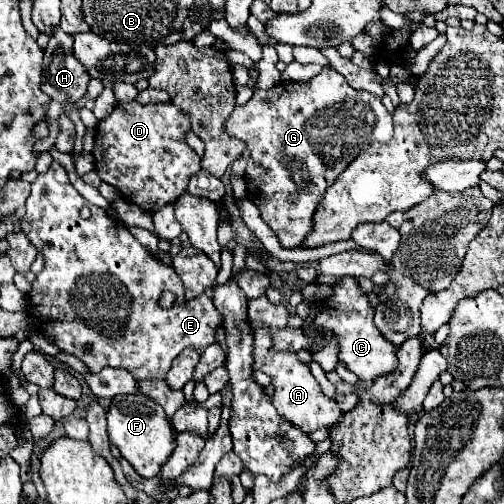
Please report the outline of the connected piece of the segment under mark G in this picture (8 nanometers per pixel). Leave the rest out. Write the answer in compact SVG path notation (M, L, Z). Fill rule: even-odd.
M326 67L318 76L314 76L308 82L278 82L276 86L268 88L268 90L256 90L254 96L242 104L242 106L234 106L234 112L228 116L228 134L234 138L240 138L244 142L244 146L250 150L250 160L246 166L246 174L244 180L248 184L248 200L252 200L260 212L262 212L262 220L276 232L276 236L280 238L284 248L302 248L302 238L306 238L306 234L310 234L310 230L314 230L314 210L318 210L318 202L322 200L322 194L326 192L328 184L332 184L340 172L346 170L346 166L372 142L388 142L392 138L392 114L386 110L386 106L382 104L382 100L366 90L356 90L352 88L346 78L336 72L332 67Z

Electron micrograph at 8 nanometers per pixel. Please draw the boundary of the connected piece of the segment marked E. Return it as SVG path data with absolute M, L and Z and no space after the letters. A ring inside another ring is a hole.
M52 162L50 170L38 174L38 178L32 182L32 192L26 200L26 216L20 222L24 234L44 256L44 270L36 276L30 294L28 312L32 312L30 318L34 328L42 334L54 336L54 344L62 352L78 356L92 372L114 366L130 370L136 380L166 378L174 358L186 346L202 352L208 344L216 342L214 334L216 328L222 326L222 318L214 308L212 298L202 294L196 300L186 300L182 282L174 268L160 264L120 220L110 218L102 208L84 200L82 194L78 194L78 190L70 184L66 170L58 162ZM84 206L92 210L90 218L86 220L78 214ZM164 290L176 294L176 304L168 310L158 306L158 298Z

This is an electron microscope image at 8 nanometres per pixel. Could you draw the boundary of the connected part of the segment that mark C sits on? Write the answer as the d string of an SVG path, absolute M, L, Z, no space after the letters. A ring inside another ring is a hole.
M342 276L340 282L336 282L332 288L334 288L334 294L324 298L322 302L318 302L314 322L318 326L328 328L332 332L332 336L336 338L338 360L350 372L354 372L360 380L368 380L368 382L376 380L382 374L392 372L398 366L394 346L374 326L374 322L372 322L374 310L370 308L368 298L358 288L358 280L352 276Z

